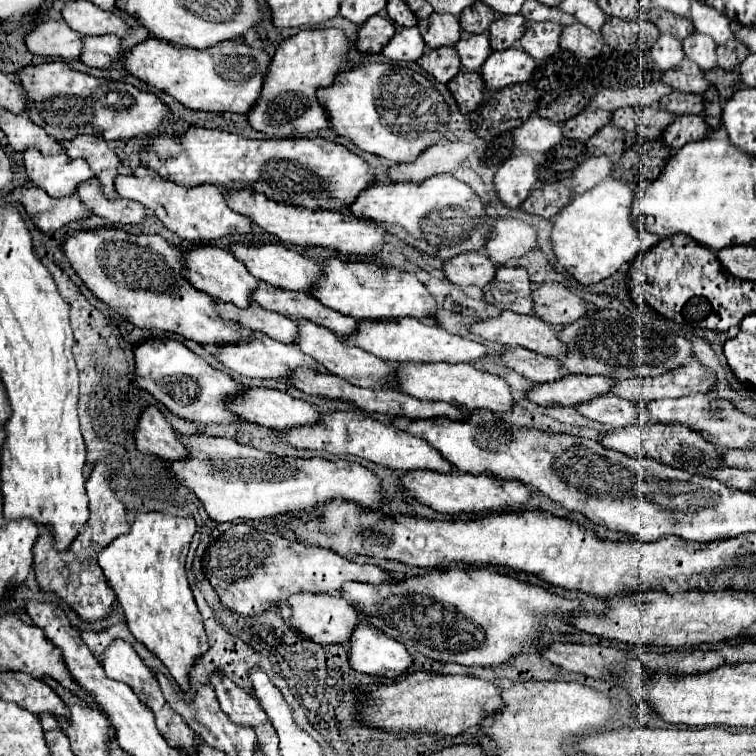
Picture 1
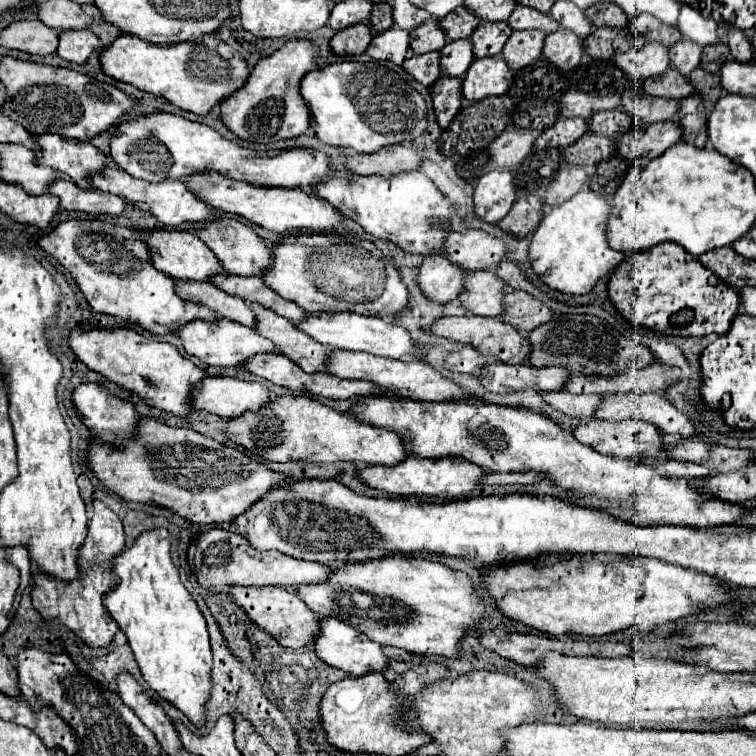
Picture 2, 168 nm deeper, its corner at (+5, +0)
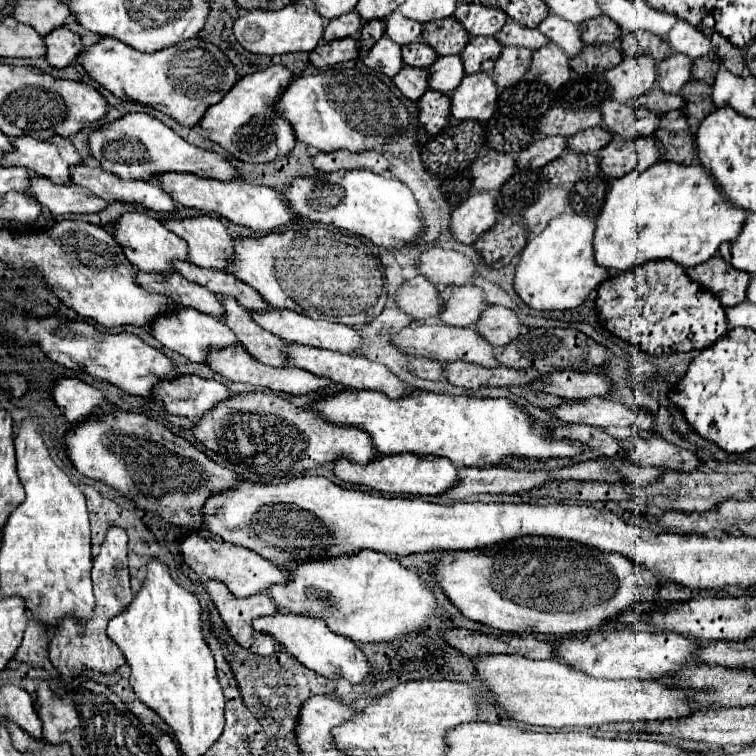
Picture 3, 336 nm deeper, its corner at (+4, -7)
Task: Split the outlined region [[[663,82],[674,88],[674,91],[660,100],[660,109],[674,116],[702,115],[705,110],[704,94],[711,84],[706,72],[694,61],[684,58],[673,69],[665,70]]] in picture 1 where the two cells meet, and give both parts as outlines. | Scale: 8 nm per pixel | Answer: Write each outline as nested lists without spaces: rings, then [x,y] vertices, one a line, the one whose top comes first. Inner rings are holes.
[[[689,58],[681,60],[679,65],[673,66],[673,69],[665,70],[663,82],[664,84],[669,84],[674,90],[702,96],[711,85],[706,78],[706,72],[703,72]]]
[[[674,90],[660,100],[660,109],[674,116],[702,115],[705,110],[704,96]]]

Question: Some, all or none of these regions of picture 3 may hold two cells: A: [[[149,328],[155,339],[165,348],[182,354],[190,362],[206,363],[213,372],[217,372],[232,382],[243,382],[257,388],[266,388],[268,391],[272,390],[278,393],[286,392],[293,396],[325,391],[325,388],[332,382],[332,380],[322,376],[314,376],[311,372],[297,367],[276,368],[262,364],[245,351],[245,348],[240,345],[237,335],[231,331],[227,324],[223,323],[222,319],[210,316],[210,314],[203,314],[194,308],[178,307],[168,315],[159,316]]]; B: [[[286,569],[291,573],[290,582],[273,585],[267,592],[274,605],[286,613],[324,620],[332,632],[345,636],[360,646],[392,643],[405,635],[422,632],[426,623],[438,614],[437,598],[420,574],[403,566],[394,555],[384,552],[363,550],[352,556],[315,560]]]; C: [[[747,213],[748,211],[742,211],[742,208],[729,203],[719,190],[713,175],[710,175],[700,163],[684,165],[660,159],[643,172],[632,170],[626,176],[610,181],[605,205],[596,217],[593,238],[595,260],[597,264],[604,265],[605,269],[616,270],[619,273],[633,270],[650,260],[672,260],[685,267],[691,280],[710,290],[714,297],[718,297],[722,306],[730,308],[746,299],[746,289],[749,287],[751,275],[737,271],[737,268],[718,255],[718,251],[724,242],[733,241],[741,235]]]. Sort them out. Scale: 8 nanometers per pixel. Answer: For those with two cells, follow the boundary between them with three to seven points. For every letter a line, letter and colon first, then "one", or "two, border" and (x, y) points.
A: two, border (239, 345), (212, 350), (207, 355), (206, 362)
B: one
C: two, border (717, 255), (713, 255), (709, 259), (686, 269)

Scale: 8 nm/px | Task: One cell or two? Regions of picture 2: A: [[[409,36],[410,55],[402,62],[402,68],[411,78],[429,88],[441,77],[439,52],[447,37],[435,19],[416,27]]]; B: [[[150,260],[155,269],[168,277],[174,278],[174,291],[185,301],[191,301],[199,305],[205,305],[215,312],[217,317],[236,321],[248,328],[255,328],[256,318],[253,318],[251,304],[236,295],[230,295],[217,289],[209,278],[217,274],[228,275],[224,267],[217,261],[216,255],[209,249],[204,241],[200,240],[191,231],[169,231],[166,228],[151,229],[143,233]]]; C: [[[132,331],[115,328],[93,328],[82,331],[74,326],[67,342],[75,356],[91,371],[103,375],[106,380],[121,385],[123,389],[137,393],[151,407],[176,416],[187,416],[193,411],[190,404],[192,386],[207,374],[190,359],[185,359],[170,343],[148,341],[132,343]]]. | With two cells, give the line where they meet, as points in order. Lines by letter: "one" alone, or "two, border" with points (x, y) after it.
A: two, border (438, 52), (431, 50), (423, 53), (410, 53)
B: two, border (174, 279), (192, 280), (209, 280)
C: one

